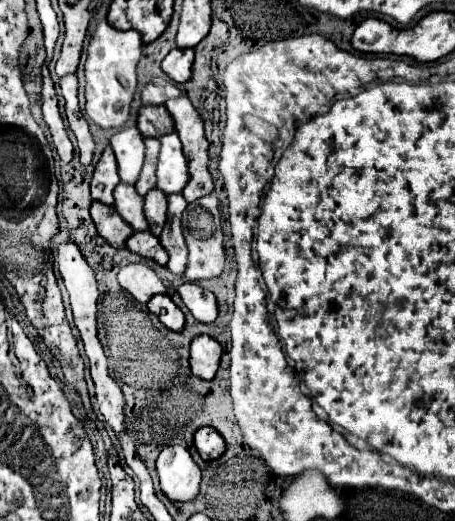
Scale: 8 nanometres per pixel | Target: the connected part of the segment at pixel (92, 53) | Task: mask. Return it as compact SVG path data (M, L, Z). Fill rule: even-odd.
M100 22L86 58L86 114L100 128L118 128L128 120L130 104L136 92L136 64L142 54L142 40L136 30L120 32L114 30L108 22Z

